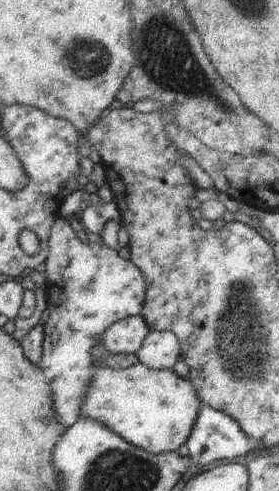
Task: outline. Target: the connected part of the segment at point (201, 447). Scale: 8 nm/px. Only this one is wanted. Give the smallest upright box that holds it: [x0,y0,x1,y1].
[184,403,252,465]

